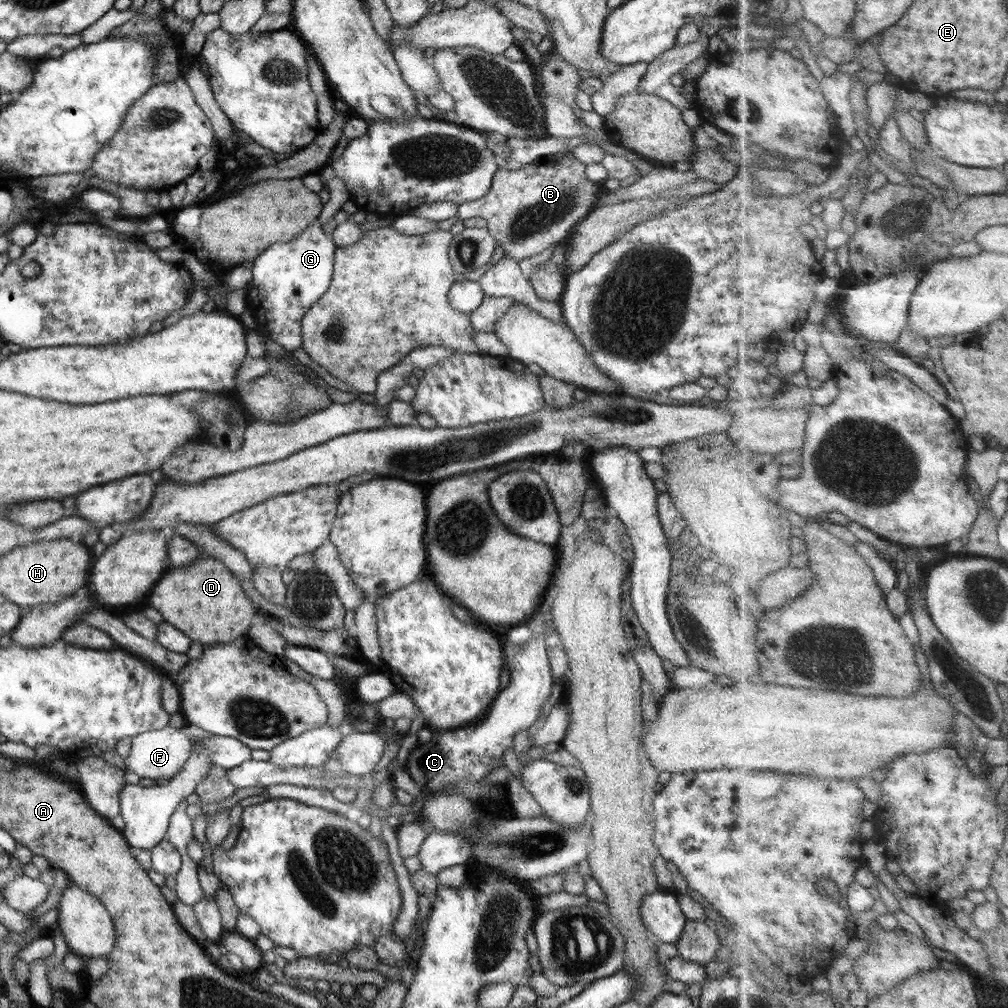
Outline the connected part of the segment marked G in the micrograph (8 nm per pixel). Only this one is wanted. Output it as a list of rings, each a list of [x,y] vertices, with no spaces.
[[[317,221],[303,230],[295,239],[285,243],[271,244],[261,255],[253,260],[252,280],[247,284],[248,306],[254,310],[253,316],[259,328],[267,328],[265,334],[273,338],[276,344],[280,344],[288,352],[293,352],[302,346],[302,317],[322,298],[329,289],[333,275],[334,255],[337,246],[333,238],[324,233],[322,225]]]

